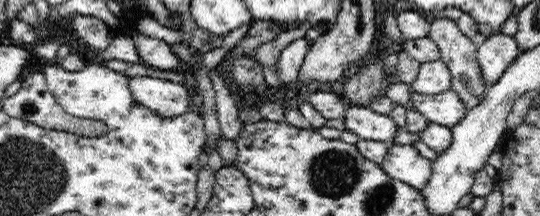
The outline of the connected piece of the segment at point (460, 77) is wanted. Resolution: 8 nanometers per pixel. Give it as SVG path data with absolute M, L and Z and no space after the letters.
M436 17L435 21L431 23L429 36L437 43L441 51L441 60L450 70L452 76L450 89L458 94L467 110L477 106L483 100L488 87L477 60L477 44L460 31L456 20L448 18Z

